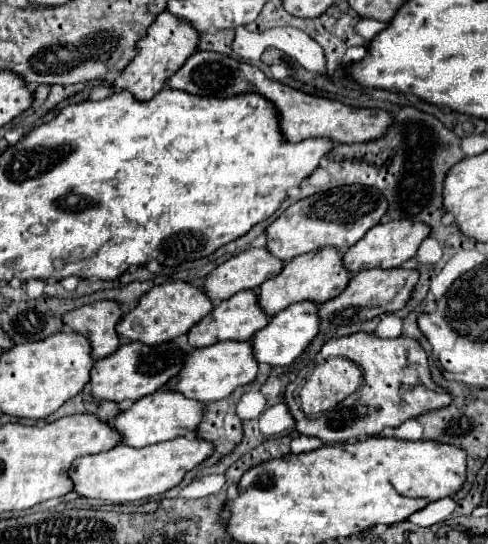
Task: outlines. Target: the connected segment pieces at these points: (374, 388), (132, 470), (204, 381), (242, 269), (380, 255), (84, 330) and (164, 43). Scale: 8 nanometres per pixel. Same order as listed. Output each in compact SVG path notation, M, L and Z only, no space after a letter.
M354 333L348 337L326 341L318 355L346 357L354 361L362 369L364 385L360 387L360 391L354 391L342 403L338 403L332 411L322 413L314 419L304 417L296 399L284 399L300 435L318 437L324 443L344 443L362 437L378 437L384 427L398 427L404 421L414 419L426 411L450 405L450 393L432 383L426 353L414 339L380 339L372 333Z
M178 437L174 441L162 441L162 445L146 445L142 449L116 445L110 451L78 457L70 467L70 479L74 481L74 493L86 499L100 499L112 503L126 503L162 495L170 487L178 485L184 475L212 455L212 443L204 439Z
M220 341L208 347L198 347L186 355L182 373L178 377L172 377L166 383L168 391L182 393L188 399L200 401L200 403L210 403L210 401L220 401L226 399L236 387L248 385L256 379L256 367L258 363L252 357L250 343L240 343L240 341Z
M266 247L248 249L214 267L206 275L202 291L210 297L212 303L220 303L238 291L258 289L262 281L278 275L280 271L282 261L272 257Z
M400 219L400 221L390 221L390 223L384 223L384 225L374 225L374 229L370 229L370 233L366 233L366 237L362 237L362 241L356 241L342 255L344 269L348 269L350 275L354 275L354 273L370 269L370 267L380 267L380 269L400 267L404 261L408 261L416 255L420 243L428 235L430 235L430 227L426 223L410 221L410 219Z
M96 301L64 313L64 325L88 337L92 359L102 359L118 349L120 339L116 335L116 323L120 319L122 313L116 301Z
M168 11L160 13L160 17L148 27L146 37L142 37L142 41L138 43L138 53L134 61L126 65L126 69L122 69L120 75L112 81L112 91L130 91L136 101L146 101L154 97L154 93L158 93L164 87L168 77L172 77L174 71L178 71L184 65L184 61L196 51L198 37L200 35L194 33L190 25L178 21Z

